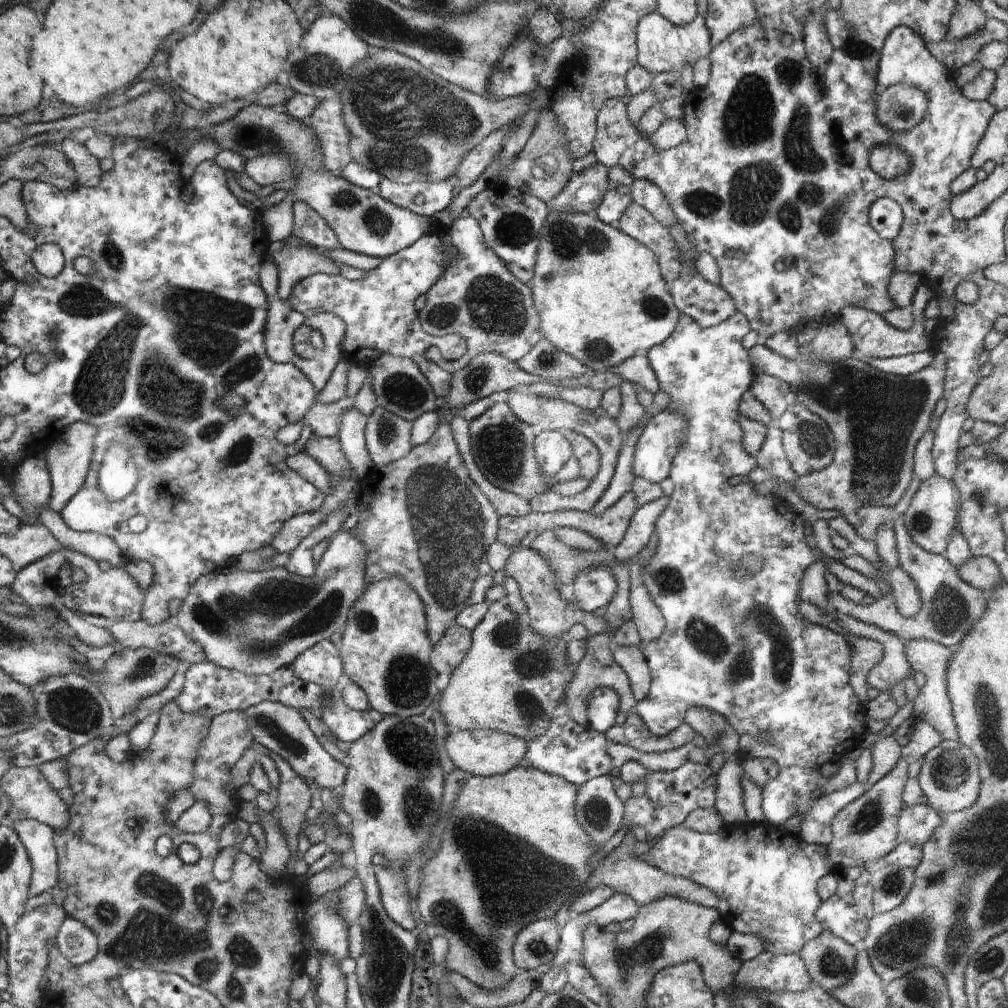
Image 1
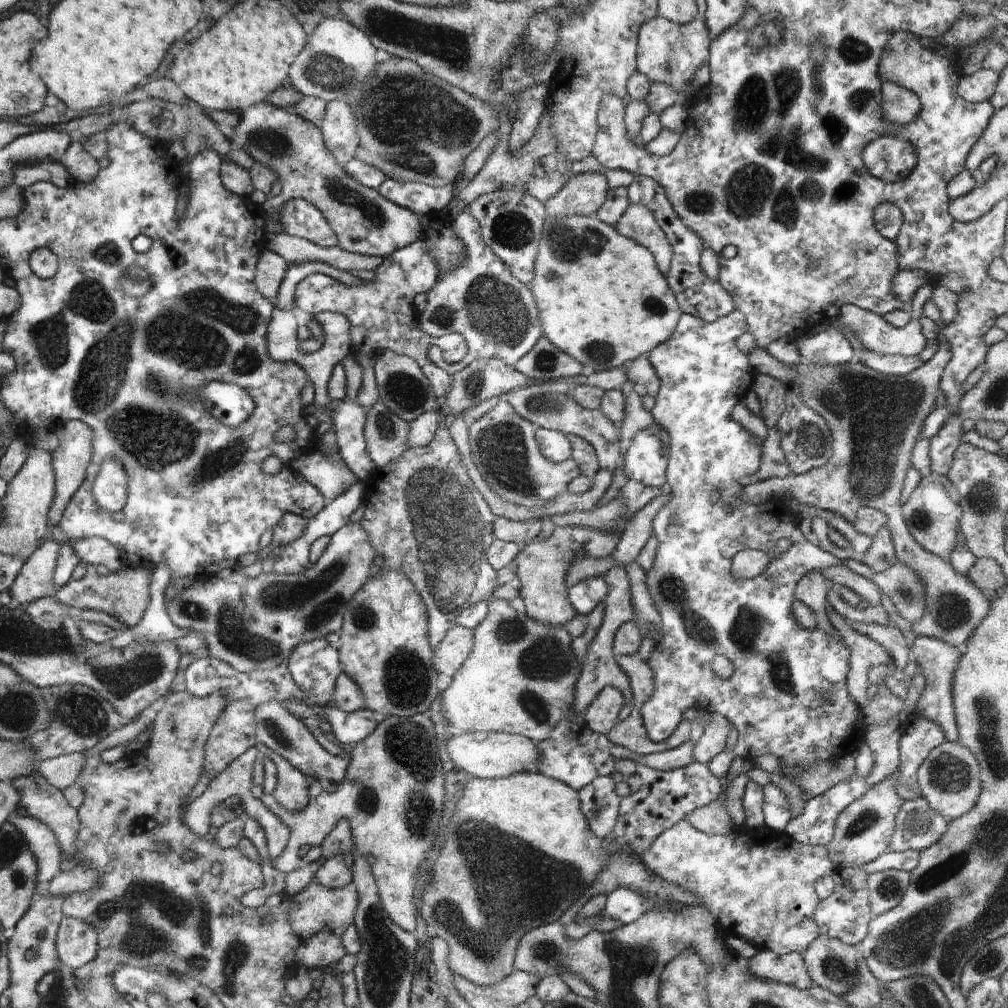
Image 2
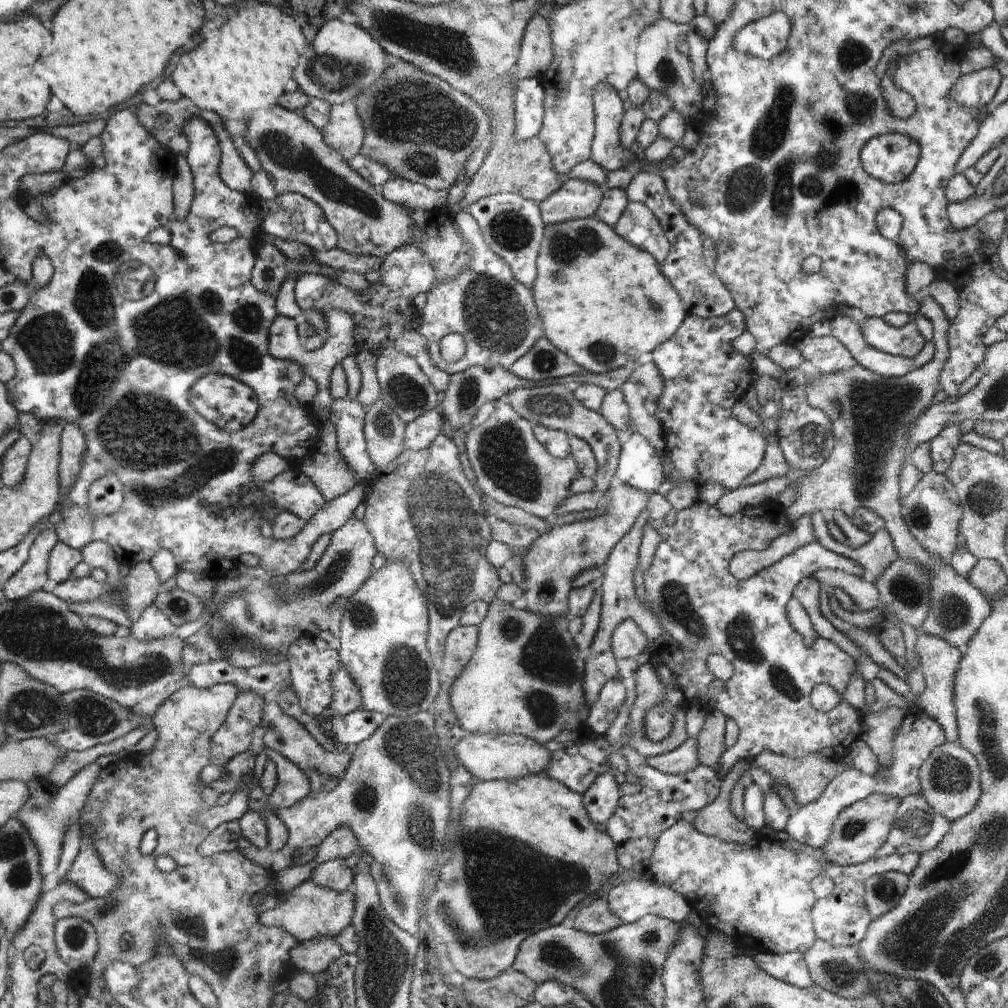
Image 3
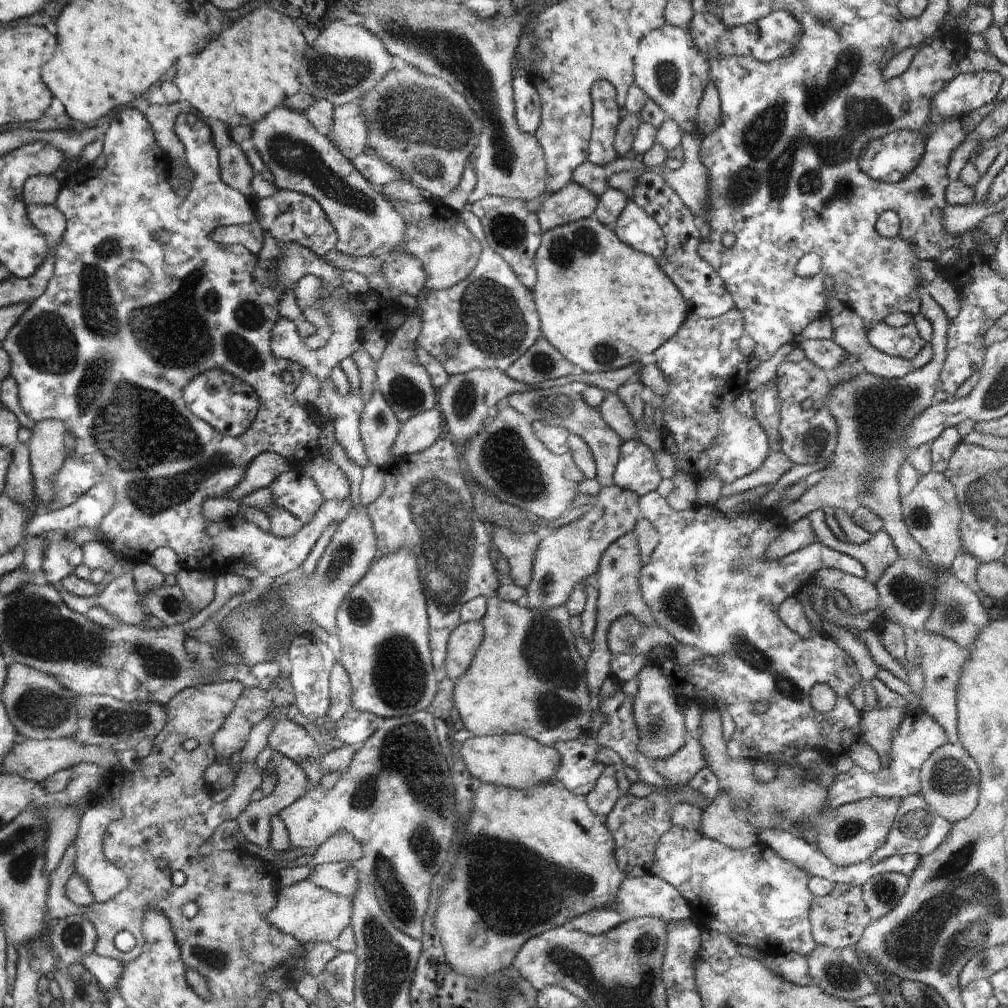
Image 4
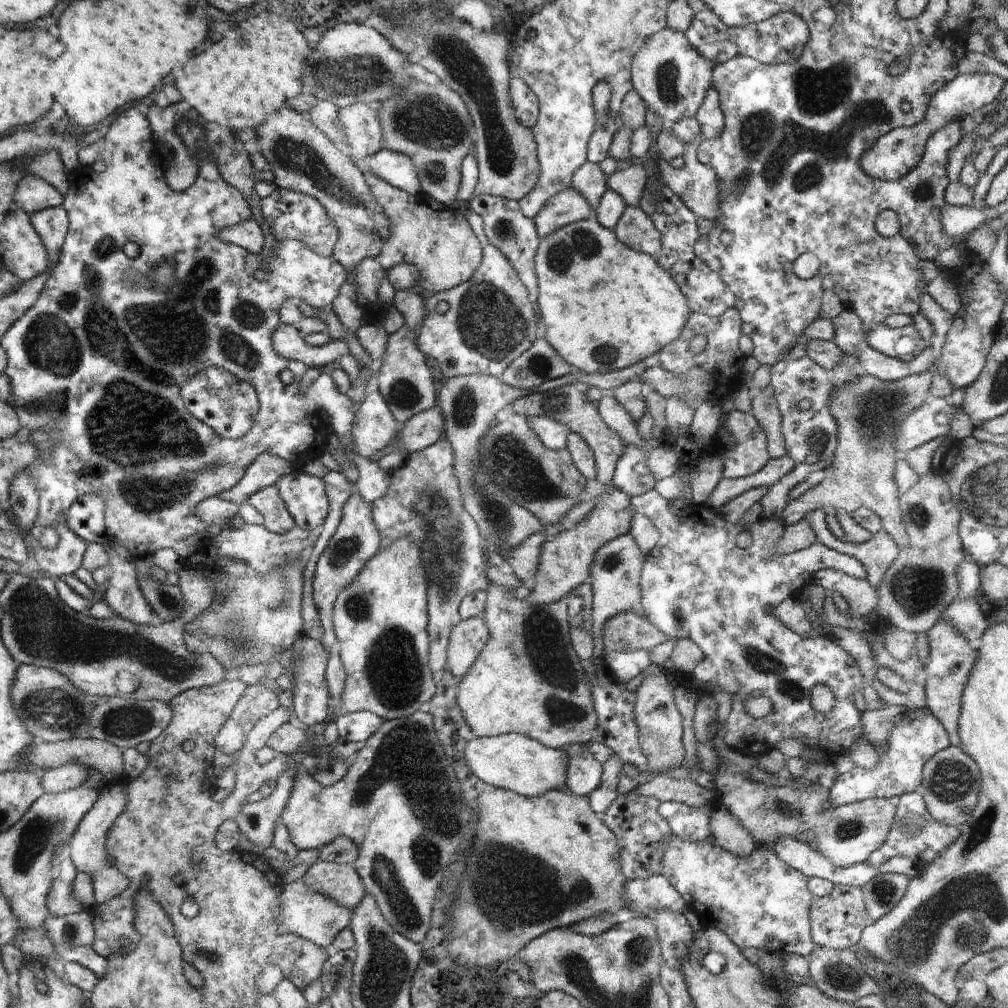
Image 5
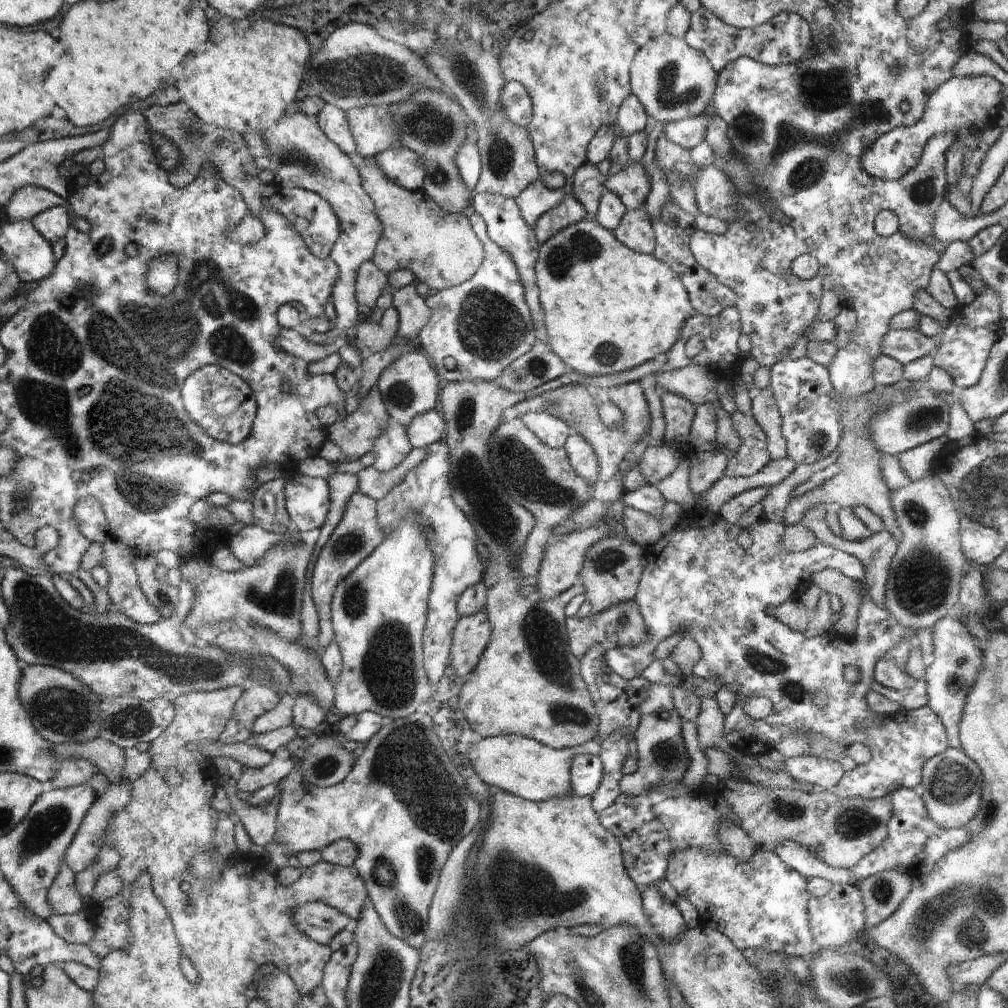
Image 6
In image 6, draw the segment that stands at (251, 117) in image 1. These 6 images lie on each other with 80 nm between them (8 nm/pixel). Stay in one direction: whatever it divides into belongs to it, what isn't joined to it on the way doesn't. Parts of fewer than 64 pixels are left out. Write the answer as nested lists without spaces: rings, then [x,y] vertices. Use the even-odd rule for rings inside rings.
[[[307,95],[297,102],[296,109],[290,115],[286,113],[265,130],[262,134],[263,144],[270,152],[270,160],[278,160],[278,167],[275,172],[268,169],[259,171],[259,179],[266,184],[312,191],[330,203],[340,223],[340,236],[329,254],[339,270],[339,277],[333,286],[332,302],[335,311],[344,320],[344,328],[352,328],[349,334],[353,335],[360,322],[354,282],[357,282],[357,271],[361,264],[375,255],[377,244],[383,236],[383,224],[377,216],[374,200],[363,188],[356,159],[334,144],[315,119],[324,105],[325,102],[318,95]]]

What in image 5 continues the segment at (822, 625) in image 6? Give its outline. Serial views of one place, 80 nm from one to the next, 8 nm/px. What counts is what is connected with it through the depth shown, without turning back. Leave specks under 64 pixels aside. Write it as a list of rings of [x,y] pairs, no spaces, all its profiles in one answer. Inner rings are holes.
[[[922,292],[918,301],[919,311],[934,325],[929,340],[936,355],[934,364],[920,374],[909,374],[896,382],[884,382],[864,375],[857,381],[843,384],[842,388],[835,388],[831,402],[834,404],[838,438],[832,465],[826,469],[827,475],[822,482],[797,499],[790,499],[782,511],[785,531],[778,544],[778,552],[793,553],[818,542],[853,556],[864,565],[866,579],[879,595],[878,609],[859,619],[852,619],[847,614],[849,606],[842,594],[828,593],[824,613],[820,616],[825,622],[825,629],[814,633],[800,601],[785,598],[774,608],[774,615],[801,637],[829,635],[836,646],[856,659],[866,684],[862,694],[854,696],[861,713],[887,705],[870,684],[876,678],[884,686],[907,694],[907,708],[928,708],[946,729],[949,744],[960,746],[958,727],[962,695],[982,644],[981,636],[989,626],[976,599],[959,596],[957,568],[966,558],[959,535],[961,516],[949,484],[941,473],[931,468],[934,451],[942,437],[925,442],[901,456],[920,476],[912,488],[900,495],[894,478],[895,462],[899,458],[895,449],[897,434],[894,424],[900,423],[931,396],[932,379],[953,319],[953,315],[928,293]],[[828,506],[836,509],[837,520],[847,541],[840,541],[828,529],[823,510]],[[879,616],[886,618],[890,626],[883,644],[874,639],[870,646],[868,641],[873,634],[868,631],[869,619],[876,621]],[[922,633],[927,636],[929,648],[923,681],[919,680],[919,660],[915,654],[909,660],[916,637]]]

